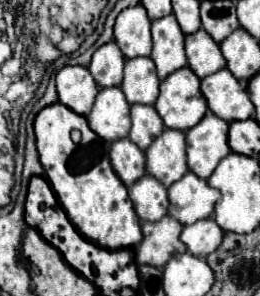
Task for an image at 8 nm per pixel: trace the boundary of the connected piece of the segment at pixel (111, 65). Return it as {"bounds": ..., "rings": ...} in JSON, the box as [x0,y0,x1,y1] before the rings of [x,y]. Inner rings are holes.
{"bounds":[89,41,125,87],"rings":[[[115,41],[101,45],[89,63],[89,71],[93,73],[99,87],[113,87],[123,81],[123,65],[125,57]]]}

